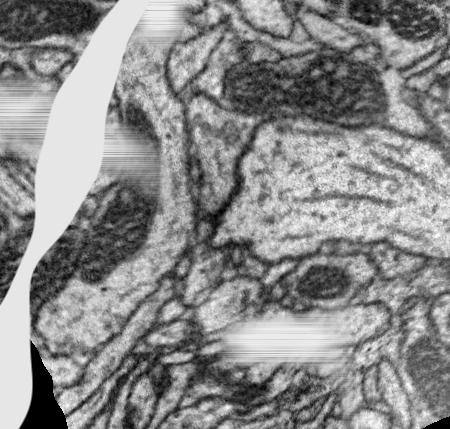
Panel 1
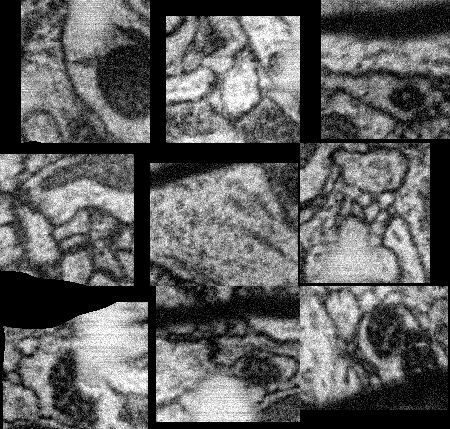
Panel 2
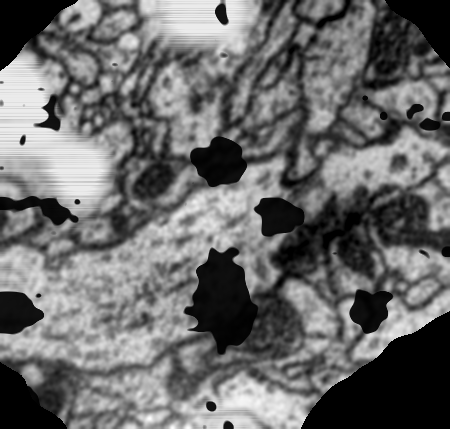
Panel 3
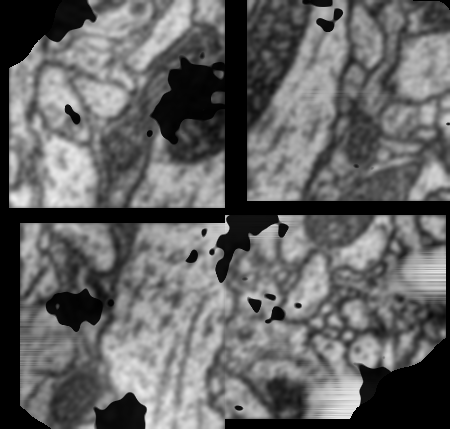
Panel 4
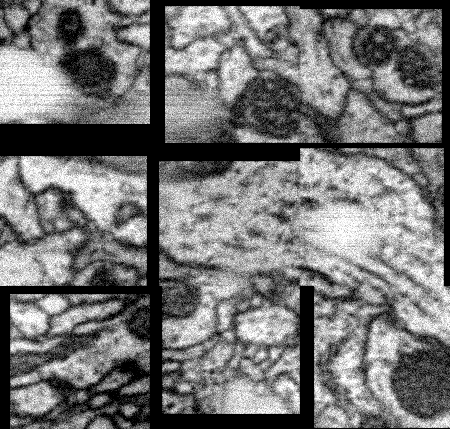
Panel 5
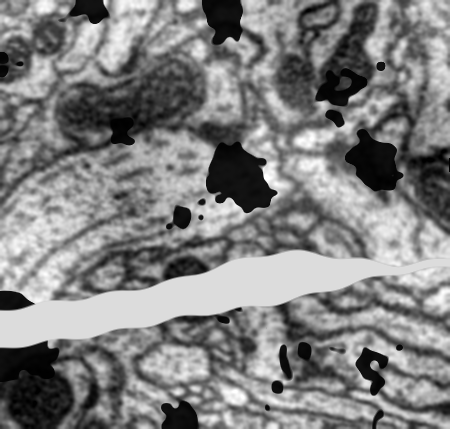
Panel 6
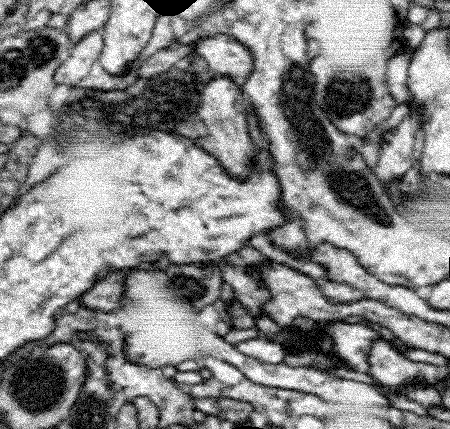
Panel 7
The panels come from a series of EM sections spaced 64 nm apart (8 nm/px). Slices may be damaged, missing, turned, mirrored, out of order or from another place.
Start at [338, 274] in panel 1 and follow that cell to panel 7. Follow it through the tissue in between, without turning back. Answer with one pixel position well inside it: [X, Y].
[180, 292]

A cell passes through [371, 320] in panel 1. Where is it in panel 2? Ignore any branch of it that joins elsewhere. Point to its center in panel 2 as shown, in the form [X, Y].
[378, 172]

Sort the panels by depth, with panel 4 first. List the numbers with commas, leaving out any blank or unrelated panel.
4, 2, 5, 3, 6, 7, 1

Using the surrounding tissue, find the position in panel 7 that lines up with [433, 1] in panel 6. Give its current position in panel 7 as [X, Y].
[438, 26]

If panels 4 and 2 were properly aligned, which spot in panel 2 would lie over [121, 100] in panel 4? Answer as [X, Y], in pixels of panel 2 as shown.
[231, 93]

